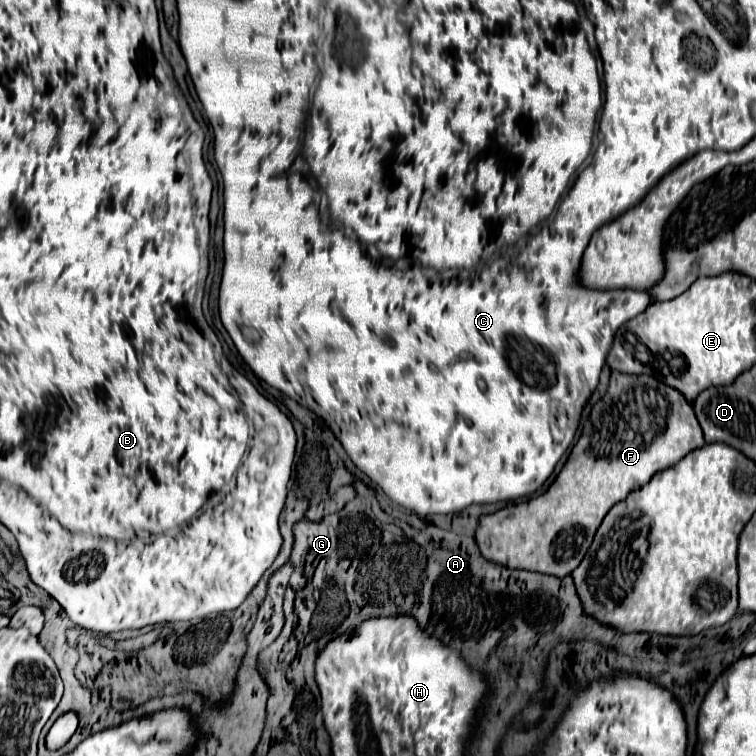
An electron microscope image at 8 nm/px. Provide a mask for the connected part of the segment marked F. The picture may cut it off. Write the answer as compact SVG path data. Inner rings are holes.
M612 371L610 387L590 411L586 425L588 429L582 429L582 435L572 447L564 469L544 495L530 499L526 505L516 505L512 515L500 515L498 511L480 519L476 541L486 559L510 569L540 571L556 577L570 575L578 563L582 563L604 515L612 509L612 505L626 499L630 491L646 485L656 471L674 465L678 459L682 459L682 455L706 443L692 401L688 401L682 391L666 385L654 375L628 375Z

